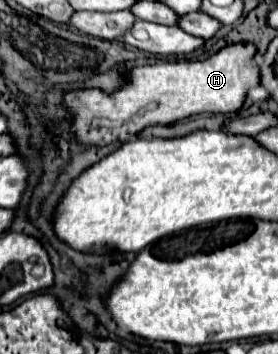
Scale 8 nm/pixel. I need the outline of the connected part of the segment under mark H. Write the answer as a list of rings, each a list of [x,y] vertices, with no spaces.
[[[235,43],[221,49],[219,53],[211,55],[205,61],[177,61],[177,63],[165,61],[165,63],[135,67],[127,77],[125,85],[113,95],[105,95],[99,89],[83,89],[67,93],[65,105],[73,111],[71,131],[75,133],[77,141],[85,145],[109,145],[115,141],[129,141],[147,125],[169,125],[197,113],[237,113],[243,107],[249,89],[261,85],[261,73],[259,65],[255,63],[255,55],[257,47],[253,43]]]

